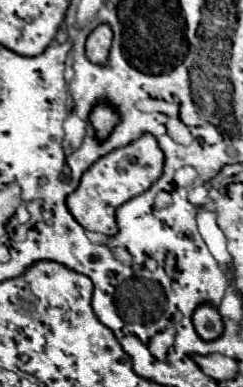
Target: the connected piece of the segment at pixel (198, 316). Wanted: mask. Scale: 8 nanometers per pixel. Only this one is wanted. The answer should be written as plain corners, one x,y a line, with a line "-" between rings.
203,304
195,310
193,314
193,324
195,324
195,330
197,334
203,338
203,340
215,340
223,334
223,318
219,316
219,312
209,306
209,304

